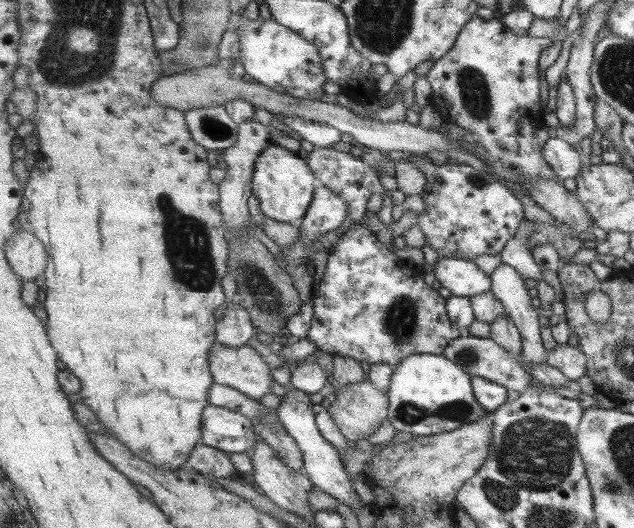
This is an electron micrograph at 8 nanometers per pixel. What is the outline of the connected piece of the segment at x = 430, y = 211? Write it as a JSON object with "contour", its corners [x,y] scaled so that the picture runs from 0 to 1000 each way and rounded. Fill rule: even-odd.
{"contour":[[[648,292],[636,303],[648,303],[658,311],[658,320],[672,333],[674,350],[664,366],[672,384],[672,400],[661,405],[659,424],[674,447],[674,462],[696,479],[699,487],[743,491],[752,483],[789,481],[793,470],[814,447],[823,419],[828,417],[825,384],[815,377],[806,358],[790,350],[778,331],[752,324],[743,313],[716,309],[710,299],[705,309],[686,316],[674,294]]]}

